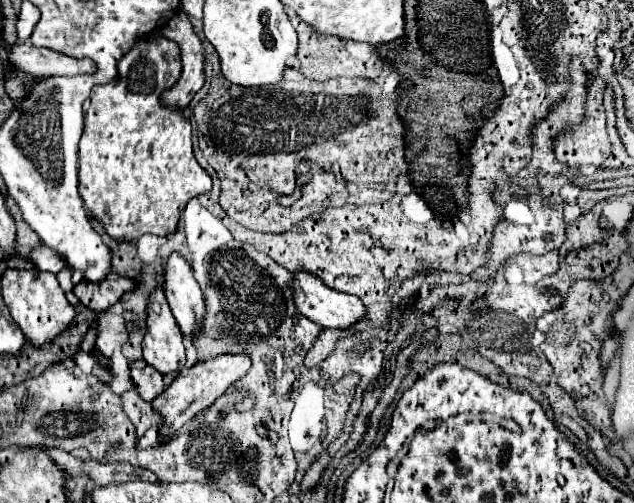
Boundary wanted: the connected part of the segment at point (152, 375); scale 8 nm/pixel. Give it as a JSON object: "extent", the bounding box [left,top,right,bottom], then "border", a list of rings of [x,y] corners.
{"extent":[129,359,163,403],"border":[[[137,359],[129,363],[129,369],[139,395],[151,403],[153,395],[157,395],[157,391],[161,391],[163,387],[163,375],[157,369],[153,369],[145,359]]]}

